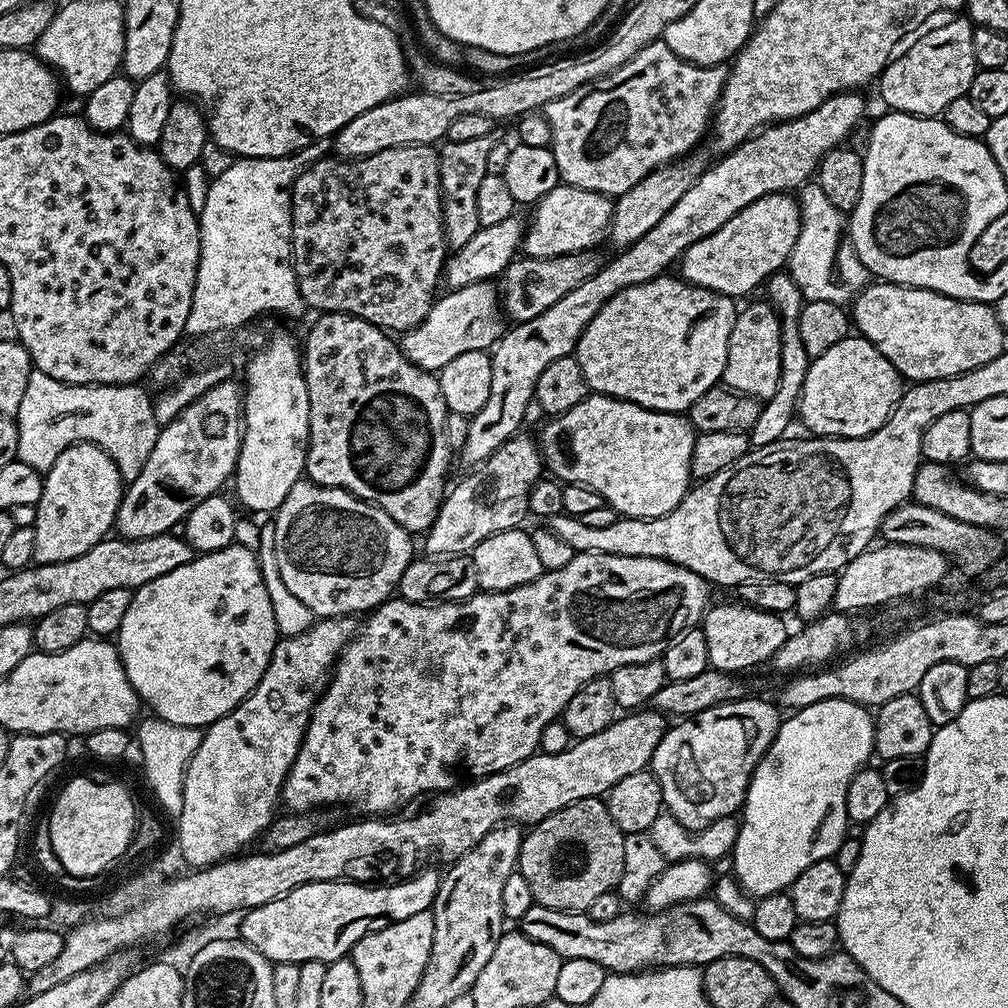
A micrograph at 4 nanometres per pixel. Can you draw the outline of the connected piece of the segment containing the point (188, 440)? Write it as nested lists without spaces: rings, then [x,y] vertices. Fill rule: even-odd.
[[[228,378],[221,379],[206,394],[186,406],[175,420],[163,425],[150,458],[138,478],[127,481],[114,525],[123,539],[154,538],[183,525],[198,502],[215,496],[236,471],[242,431],[242,388]]]

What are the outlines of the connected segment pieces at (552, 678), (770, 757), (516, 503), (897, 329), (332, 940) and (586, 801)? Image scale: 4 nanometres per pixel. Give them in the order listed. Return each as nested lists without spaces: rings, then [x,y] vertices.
[[[578,552],[572,555],[570,562],[566,562],[566,566],[562,566],[562,570],[543,572],[538,578],[534,578],[534,582],[514,586],[514,590],[480,590],[465,600],[434,604],[415,604],[399,598],[385,600],[363,617],[351,642],[340,651],[340,657],[332,666],[324,691],[312,706],[312,717],[308,720],[302,746],[290,766],[288,777],[284,779],[283,807],[286,806],[288,812],[310,812],[323,809],[323,804],[341,804],[344,808],[353,808],[356,811],[353,813],[363,814],[368,818],[380,818],[403,809],[400,807],[410,803],[415,796],[424,796],[427,792],[451,792],[465,778],[469,781],[481,780],[484,776],[498,774],[537,755],[542,730],[546,730],[550,722],[561,719],[570,698],[578,694],[583,684],[607,677],[616,668],[663,657],[672,640],[677,640],[685,629],[697,627],[703,621],[704,614],[710,607],[708,591],[710,585],[707,580],[682,566],[670,563],[669,560]]]
[[[823,700],[814,706],[797,708],[789,716],[792,717],[789,720],[787,717],[781,723],[779,730],[776,731],[776,736],[772,739],[772,745],[768,747],[766,754],[752,772],[752,780],[748,783],[748,793],[744,799],[738,842],[732,847],[730,863],[732,863],[733,870],[731,869],[731,871],[741,889],[752,898],[783,892],[792,887],[794,878],[798,878],[798,874],[802,874],[802,870],[806,870],[806,866],[814,866],[814,862],[835,857],[838,846],[849,835],[848,828],[850,829],[848,811],[846,810],[846,790],[850,786],[854,774],[865,767],[871,761],[868,759],[873,759],[874,756],[874,730],[876,726],[873,713],[865,705],[855,704],[849,700]]]
[[[524,435],[511,436],[490,458],[468,470],[453,488],[451,485],[447,489],[434,522],[423,537],[429,557],[463,556],[471,553],[478,542],[525,523],[528,495],[542,479],[542,453],[539,443]]]
[[[869,283],[852,301],[850,320],[855,331],[870,341],[908,382],[937,380],[986,366],[990,358],[998,358],[998,354],[1006,348],[1006,332],[996,317],[995,307],[978,304],[975,300],[956,300],[952,296],[944,296],[925,288],[907,288],[905,284]]]
[[[428,868],[399,884],[353,884],[351,880],[310,882],[290,890],[274,902],[249,908],[239,917],[239,939],[258,950],[272,964],[305,964],[308,960],[331,962],[345,959],[357,942],[372,930],[382,930],[402,918],[432,907],[441,873]]]
[[[601,797],[582,798],[550,814],[545,820],[539,820],[523,833],[518,870],[530,885],[530,894],[534,894],[537,904],[550,910],[587,913],[588,908],[594,906],[595,900],[601,894],[616,890],[619,886],[625,861],[624,835],[625,832],[618,826],[618,822],[610,818],[607,803]]]

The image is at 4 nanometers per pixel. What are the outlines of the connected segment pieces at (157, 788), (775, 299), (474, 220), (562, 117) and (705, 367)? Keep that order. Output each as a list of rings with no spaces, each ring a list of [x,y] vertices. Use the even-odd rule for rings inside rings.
[[[148,714],[144,721],[141,719],[135,725],[134,744],[140,747],[140,760],[144,763],[144,776],[152,787],[158,803],[164,807],[163,815],[178,818],[182,814],[182,786],[184,785],[184,772],[188,769],[190,758],[194,750],[204,737],[201,729],[194,726],[178,726],[174,722],[166,722],[162,717]]]
[[[781,270],[769,276],[766,281],[768,288],[767,299],[777,316],[780,317],[780,341],[782,342],[782,370],[778,390],[774,390],[774,398],[763,401],[758,422],[754,422],[750,433],[750,444],[752,448],[761,448],[772,444],[776,440],[785,439],[788,423],[794,420],[800,403],[800,391],[806,382],[806,374],[810,358],[806,354],[806,346],[802,346],[802,334],[798,334],[798,318],[806,303],[804,296],[798,290],[798,286],[792,281],[787,271]]]
[[[492,136],[470,138],[467,142],[448,140],[439,145],[438,174],[440,175],[440,216],[444,219],[444,243],[449,249],[455,250],[466,245],[480,227],[478,222],[478,206],[474,201],[478,199],[478,186],[486,175],[488,167],[486,158],[490,154],[494,140]]]
[[[659,39],[638,50],[638,54],[618,66],[618,70],[591,80],[586,86],[578,86],[578,90],[566,94],[566,98],[550,102],[543,108],[542,115],[550,126],[550,147],[554,162],[558,162],[561,181],[615,198],[626,194],[630,186],[638,186],[655,168],[687,156],[699,145],[696,143],[700,139],[701,143],[709,135],[716,103],[727,77],[728,68],[724,64],[695,64],[683,60]]]
[[[676,274],[655,276],[650,282],[626,286],[607,300],[598,314],[590,318],[580,341],[576,343],[574,355],[593,393],[613,396],[616,400],[629,400],[655,412],[684,414],[694,401],[706,394],[706,390],[721,383],[730,330],[736,321],[737,311],[737,301],[731,296],[690,284]]]

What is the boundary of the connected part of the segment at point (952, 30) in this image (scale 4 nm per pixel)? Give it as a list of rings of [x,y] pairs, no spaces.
[[[964,14],[945,20],[948,21],[930,29],[921,40],[913,39],[880,73],[880,96],[891,111],[936,118],[944,113],[950,102],[954,102],[954,98],[968,95],[970,82],[974,82],[978,70],[972,37],[974,25]]]

